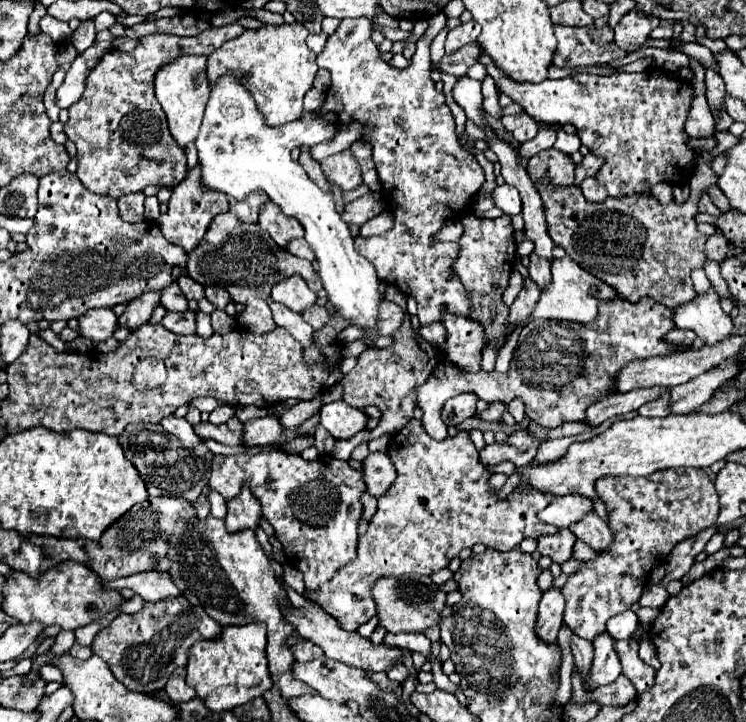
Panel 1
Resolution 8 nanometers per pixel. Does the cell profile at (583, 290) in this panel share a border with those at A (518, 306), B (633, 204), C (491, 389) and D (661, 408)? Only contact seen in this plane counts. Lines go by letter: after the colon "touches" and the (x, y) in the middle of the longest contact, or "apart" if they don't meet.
A: touches (535, 304)
B: touches (593, 274)
C: touches (576, 321)
D: apart

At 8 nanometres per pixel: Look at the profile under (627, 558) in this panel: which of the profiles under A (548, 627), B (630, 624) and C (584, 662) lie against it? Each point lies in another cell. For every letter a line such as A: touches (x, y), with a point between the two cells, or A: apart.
A: touches (564, 606)
B: touches (613, 616)
C: touches (582, 637)

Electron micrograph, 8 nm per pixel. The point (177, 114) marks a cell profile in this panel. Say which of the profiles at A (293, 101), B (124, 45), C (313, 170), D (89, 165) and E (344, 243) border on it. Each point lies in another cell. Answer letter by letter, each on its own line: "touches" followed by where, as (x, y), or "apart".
A: touches (206, 72)
B: apart
C: apart
D: touches (158, 100)
E: touches (203, 115)

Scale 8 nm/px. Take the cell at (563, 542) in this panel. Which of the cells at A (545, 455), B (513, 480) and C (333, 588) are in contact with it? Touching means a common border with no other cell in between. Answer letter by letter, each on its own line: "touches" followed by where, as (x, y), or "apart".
A: apart
B: apart
C: touches (548, 534)

